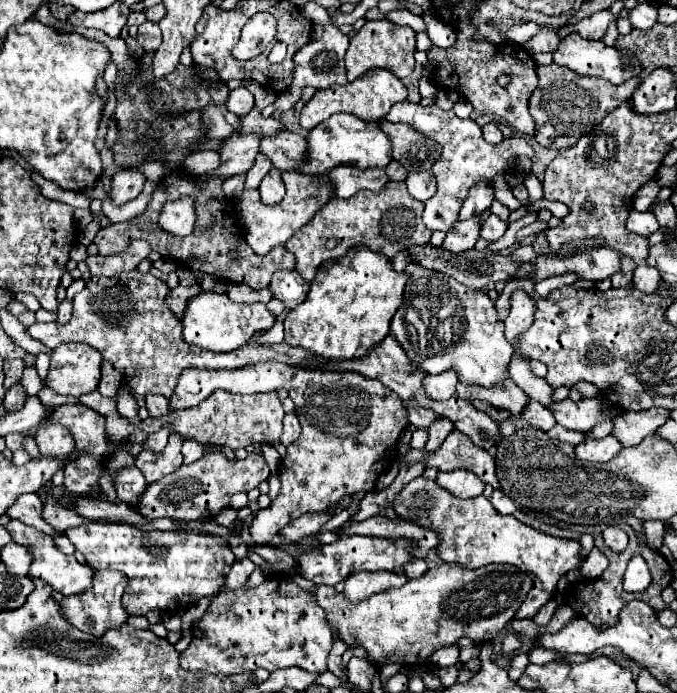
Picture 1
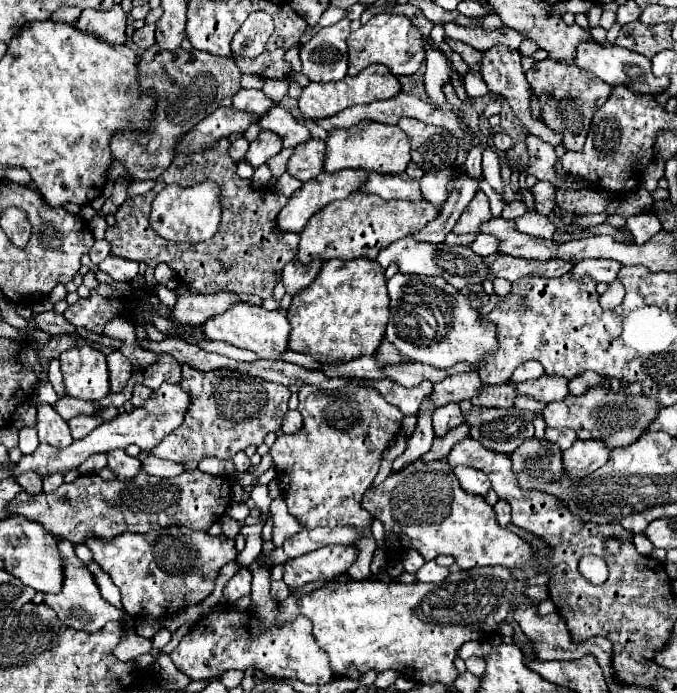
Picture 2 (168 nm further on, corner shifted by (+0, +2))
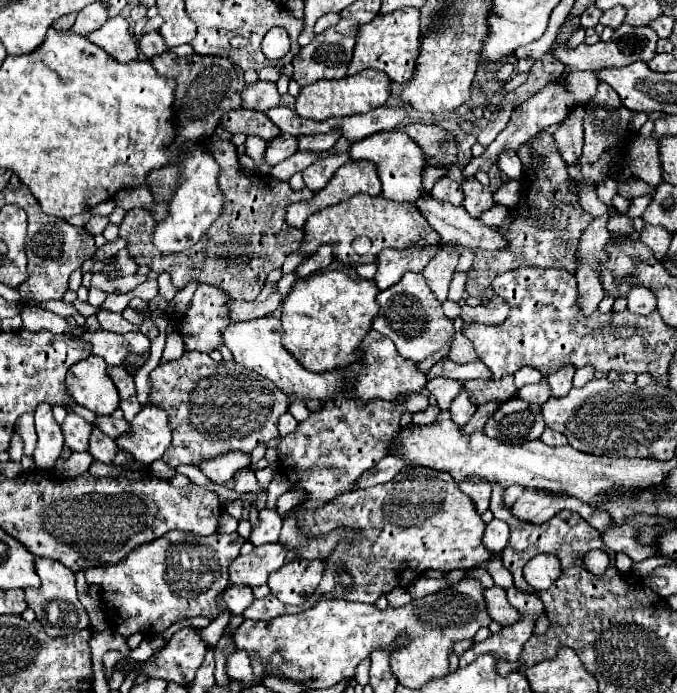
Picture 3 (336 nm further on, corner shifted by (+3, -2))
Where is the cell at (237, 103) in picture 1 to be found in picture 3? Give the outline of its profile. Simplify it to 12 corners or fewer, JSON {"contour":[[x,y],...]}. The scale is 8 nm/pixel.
{"contour":[[276,85],[244,89],[240,107],[264,113],[280,105]]}

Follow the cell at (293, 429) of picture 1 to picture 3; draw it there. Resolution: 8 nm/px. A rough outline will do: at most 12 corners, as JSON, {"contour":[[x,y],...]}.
{"contour":[[284,413],[278,421],[280,437],[296,429],[296,421],[290,413]]}

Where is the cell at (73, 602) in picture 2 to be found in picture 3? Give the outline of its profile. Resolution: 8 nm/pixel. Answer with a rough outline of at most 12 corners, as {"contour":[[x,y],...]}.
{"contour":[[36,559],[40,589],[28,607],[50,637],[90,627],[74,573],[54,559]]}

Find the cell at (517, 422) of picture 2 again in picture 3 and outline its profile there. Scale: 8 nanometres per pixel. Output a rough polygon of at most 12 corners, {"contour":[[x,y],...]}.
{"contour":[[516,397],[488,415],[484,435],[500,443],[540,439],[540,405]]}

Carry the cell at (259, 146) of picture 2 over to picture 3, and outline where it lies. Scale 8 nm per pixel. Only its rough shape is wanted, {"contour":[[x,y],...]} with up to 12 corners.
{"contour":[[296,137],[268,141],[264,161],[272,167],[296,153]]}

